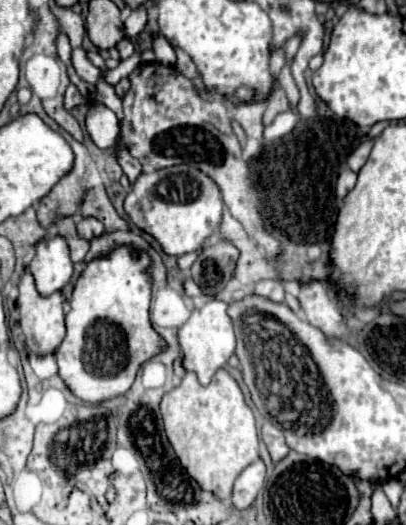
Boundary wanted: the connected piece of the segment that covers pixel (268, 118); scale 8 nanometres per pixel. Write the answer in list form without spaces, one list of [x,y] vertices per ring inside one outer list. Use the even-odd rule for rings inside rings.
[[[283,89],[273,91],[271,97],[269,97],[269,105],[267,105],[267,109],[265,109],[265,115],[263,115],[263,123],[269,125],[269,123],[275,119],[277,113],[287,111],[287,109],[289,109],[289,101],[287,101],[285,91],[283,91]]]

